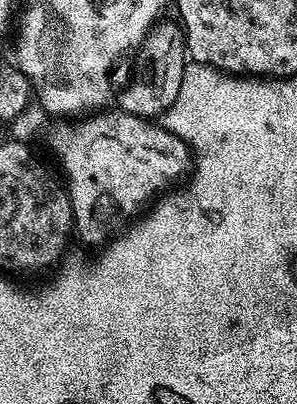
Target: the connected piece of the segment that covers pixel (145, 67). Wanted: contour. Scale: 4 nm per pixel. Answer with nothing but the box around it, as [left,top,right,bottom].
[118,21,189,121]

